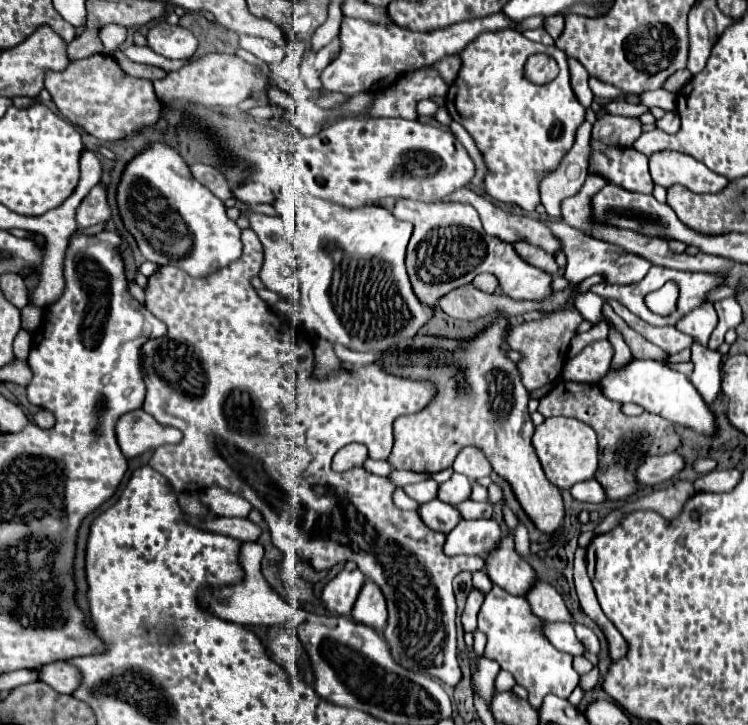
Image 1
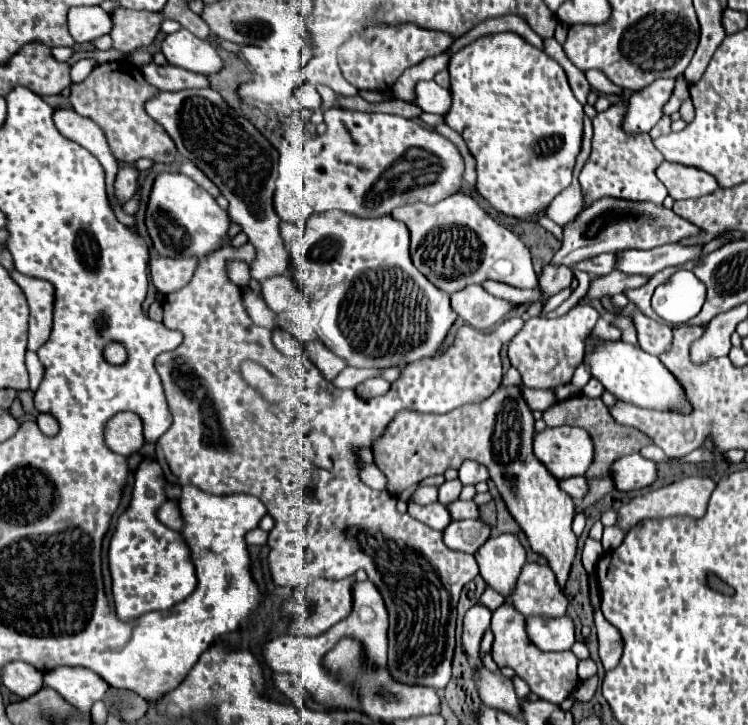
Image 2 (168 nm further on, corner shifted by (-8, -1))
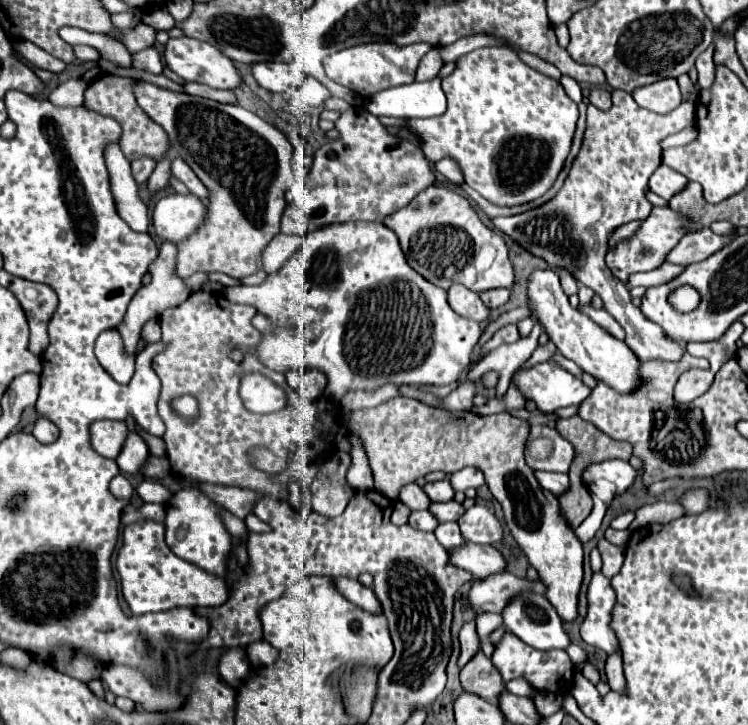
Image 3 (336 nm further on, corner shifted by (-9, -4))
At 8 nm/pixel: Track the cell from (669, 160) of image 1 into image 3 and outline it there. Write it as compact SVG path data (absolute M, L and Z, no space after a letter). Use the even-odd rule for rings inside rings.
M661 165L649 179L649 191L657 193L663 199L671 199L671 195L675 195L675 191L683 189L687 183L687 177L683 177L681 173L673 171L667 165Z

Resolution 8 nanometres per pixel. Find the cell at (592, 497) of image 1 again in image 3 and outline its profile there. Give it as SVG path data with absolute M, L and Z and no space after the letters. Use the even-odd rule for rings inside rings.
M535 471L535 479L539 481L539 485L547 491L551 491L553 495L561 495L563 491L567 491L569 487L569 479L565 473L549 473L549 471Z

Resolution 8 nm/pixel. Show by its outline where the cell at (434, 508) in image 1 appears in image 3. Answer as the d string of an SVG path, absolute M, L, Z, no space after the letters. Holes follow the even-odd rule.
M411 511L409 525L419 531L433 531L439 525L439 521L429 511Z

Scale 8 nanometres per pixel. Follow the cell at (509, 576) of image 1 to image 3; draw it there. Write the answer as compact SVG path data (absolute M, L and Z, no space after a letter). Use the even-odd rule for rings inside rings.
M463 543L449 551L449 563L453 567L461 567L473 573L475 579L483 579L487 575L499 573L505 569L503 555L491 545L479 543Z

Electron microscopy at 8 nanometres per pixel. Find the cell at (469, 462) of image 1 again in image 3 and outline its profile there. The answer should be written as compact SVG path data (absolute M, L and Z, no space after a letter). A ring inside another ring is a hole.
M465 467L465 469L461 469L461 471L455 471L455 473L453 473L453 479L451 479L451 487L453 487L455 491L465 491L465 489L469 489L469 487L477 489L477 487L481 487L483 483L485 483L483 473L481 473L479 469L475 469L475 467Z

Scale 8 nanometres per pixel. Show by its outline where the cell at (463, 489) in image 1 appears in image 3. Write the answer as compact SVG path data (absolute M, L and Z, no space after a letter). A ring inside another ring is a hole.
M447 479L443 481L435 481L435 483L425 483L423 485L423 491L427 493L427 497L431 501L451 501L453 499L453 487Z

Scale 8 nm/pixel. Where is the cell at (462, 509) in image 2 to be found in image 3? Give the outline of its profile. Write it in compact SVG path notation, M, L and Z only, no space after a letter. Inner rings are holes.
M447 501L447 503L431 503L429 511L435 515L437 521L445 523L445 521L457 521L459 515L463 515L463 505L455 503L455 501Z

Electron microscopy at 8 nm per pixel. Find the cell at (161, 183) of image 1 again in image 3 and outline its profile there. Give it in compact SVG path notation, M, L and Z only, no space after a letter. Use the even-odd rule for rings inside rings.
M167 195L153 209L153 227L165 241L177 243L203 221L205 205L195 195Z

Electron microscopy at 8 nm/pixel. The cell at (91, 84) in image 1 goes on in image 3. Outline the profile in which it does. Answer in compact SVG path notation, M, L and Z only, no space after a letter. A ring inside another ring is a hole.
M103 73L99 79L95 79L89 89L85 91L85 107L93 109L93 111L99 111L101 115L107 115L107 117L113 117L115 121L119 121L121 129L123 129L123 135L121 135L121 151L123 155L133 161L133 159L139 159L143 155L147 157L155 157L155 161L159 161L165 153L171 151L171 143L165 135L165 131L137 105L135 101L135 95L133 95L133 85L135 81L133 79L127 79L127 77L115 77L115 75L109 75L109 73Z

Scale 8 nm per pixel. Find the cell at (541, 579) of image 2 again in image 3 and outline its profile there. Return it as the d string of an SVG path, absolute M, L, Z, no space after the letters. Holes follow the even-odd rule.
M503 571L503 573L489 575L485 579L475 579L471 583L467 601L475 615L499 613L499 611L503 611L503 603L507 603L507 597L511 599L511 595L515 595L515 591L523 591L523 589L533 589L533 591L545 593L545 585L541 581L519 579L519 577Z

